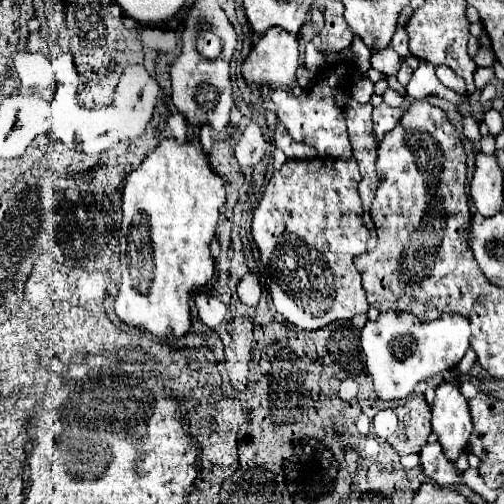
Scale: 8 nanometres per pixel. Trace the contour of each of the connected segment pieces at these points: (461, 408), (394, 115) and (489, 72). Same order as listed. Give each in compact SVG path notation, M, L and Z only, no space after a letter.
M441 383L435 391L435 401L431 407L433 431L439 435L439 443L447 459L455 461L467 447L469 435L473 431L467 399L461 389L453 383Z
M405 97L403 107L389 107L385 103L381 103L379 107L373 109L373 123L375 123L375 133L379 135L379 141L383 139L385 133L389 133L391 129L395 129L401 121L401 117L405 115L405 111L409 109L409 97Z
M477 67L475 69L475 87L483 89L491 79L493 79L493 69L491 67Z

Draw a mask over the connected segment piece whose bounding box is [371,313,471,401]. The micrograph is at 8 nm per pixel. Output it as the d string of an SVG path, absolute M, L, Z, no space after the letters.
M445 315L441 319L435 319L431 323L417 323L417 329L411 335L415 343L407 343L405 347L393 347L389 357L381 363L371 365L371 379L373 389L377 397L387 401L399 401L413 393L415 385L421 379L427 379L435 373L441 373L441 369L455 367L465 351L469 349L469 337L471 337L471 325L463 315Z

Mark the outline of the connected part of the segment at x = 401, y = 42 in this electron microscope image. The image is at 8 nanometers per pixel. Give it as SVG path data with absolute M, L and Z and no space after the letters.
M397 27L395 35L393 35L393 39L391 39L391 47L393 47L403 59L409 55L409 47L407 47L407 43L409 43L407 31L405 31L403 27Z

